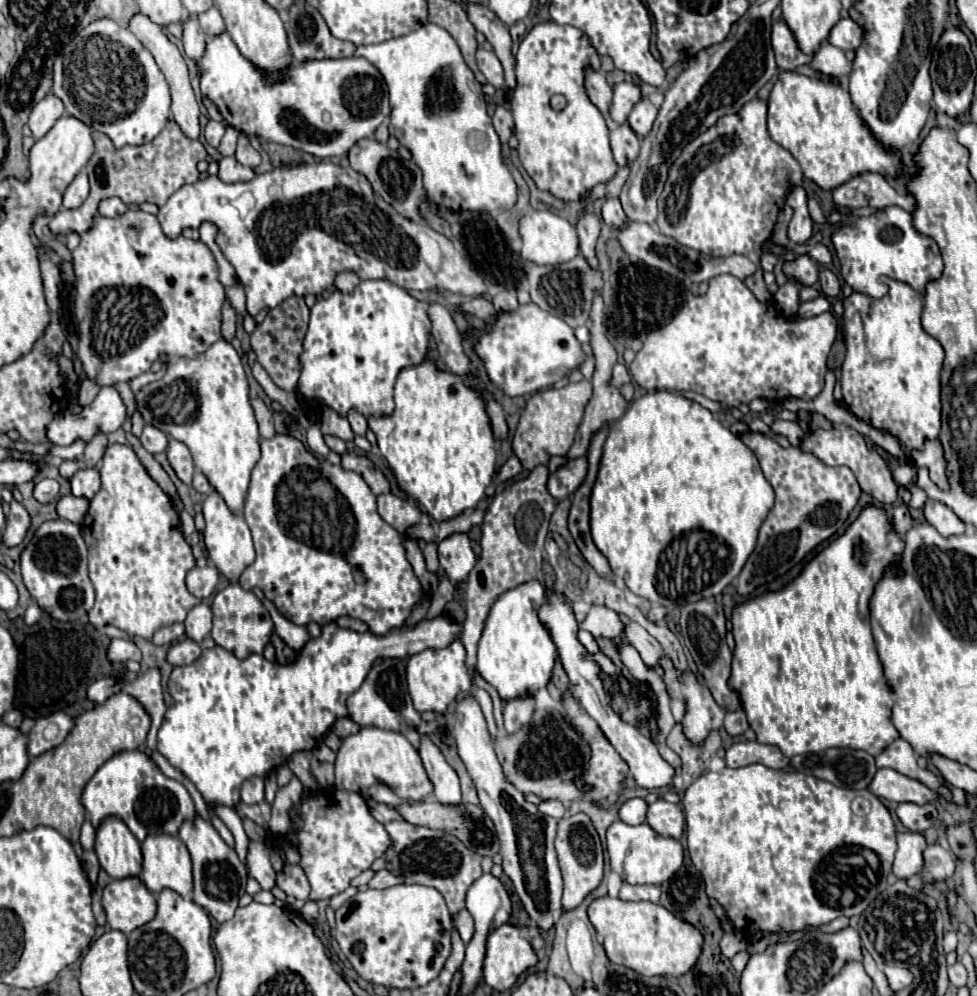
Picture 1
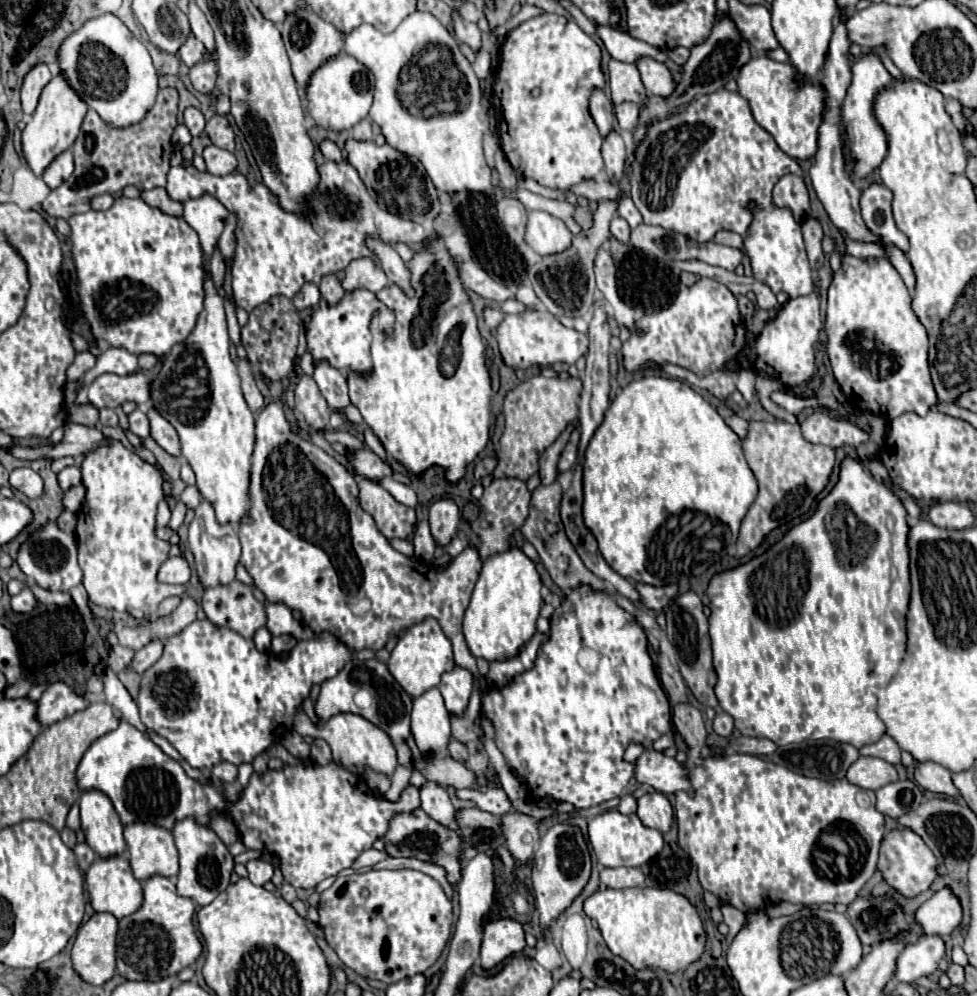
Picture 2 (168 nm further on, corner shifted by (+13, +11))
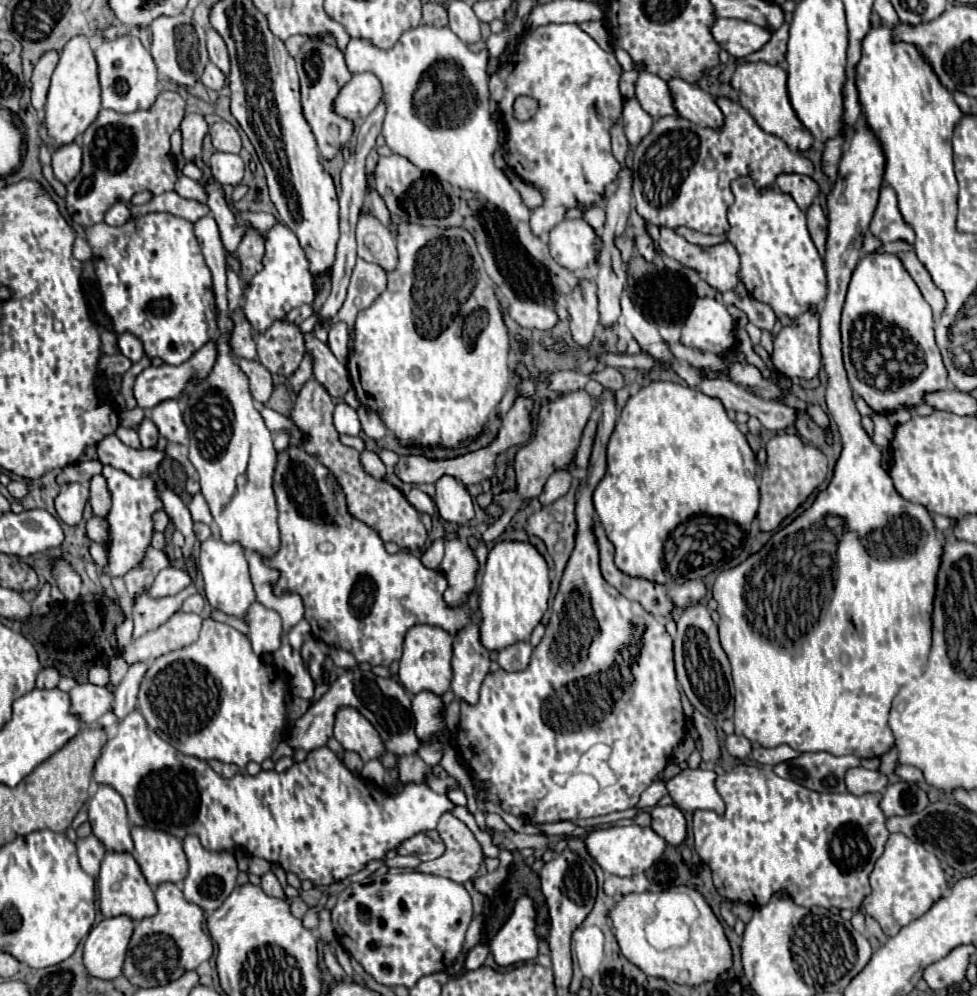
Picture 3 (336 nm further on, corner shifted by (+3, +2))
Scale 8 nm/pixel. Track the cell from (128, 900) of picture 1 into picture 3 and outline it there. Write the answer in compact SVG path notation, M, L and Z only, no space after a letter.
M117 851L105 853L105 859L101 863L101 873L99 873L99 905L105 917L129 915L131 919L141 921L145 917L155 915L157 903L155 903L153 889L143 879L143 873L139 871L139 865L135 863L131 853L117 853Z

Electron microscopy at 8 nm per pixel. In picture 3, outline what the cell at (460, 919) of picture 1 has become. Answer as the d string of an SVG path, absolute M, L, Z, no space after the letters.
M451 813L439 819L437 833L445 843L445 853L435 861L421 863L417 871L441 875L457 883L469 881L479 871L485 859L479 841L473 837L467 825L457 817L453 817Z

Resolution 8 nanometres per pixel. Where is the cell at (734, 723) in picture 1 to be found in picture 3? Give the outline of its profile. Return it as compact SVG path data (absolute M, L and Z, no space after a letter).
M729 735L725 739L725 747L737 759L745 759L751 755L751 741L745 737L739 737L739 735Z

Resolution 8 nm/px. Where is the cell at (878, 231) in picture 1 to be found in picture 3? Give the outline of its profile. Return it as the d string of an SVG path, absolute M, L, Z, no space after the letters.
M885 185L881 189L879 205L875 209L869 229L881 241L899 241L899 239L903 239L907 243L915 241L915 233L911 231L911 227L907 227L903 215L899 213L897 195L895 195L893 187Z

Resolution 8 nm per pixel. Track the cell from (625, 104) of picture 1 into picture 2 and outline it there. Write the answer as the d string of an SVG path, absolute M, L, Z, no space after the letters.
M611 60L609 62L609 88L611 88L613 104L621 104L621 102L643 104L647 98L647 92L639 78L639 70L633 64Z

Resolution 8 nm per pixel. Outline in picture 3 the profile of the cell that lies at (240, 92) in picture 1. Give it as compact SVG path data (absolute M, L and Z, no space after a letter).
M357 73L339 91L335 99L335 111L351 121L365 119L381 101L383 89L373 73Z

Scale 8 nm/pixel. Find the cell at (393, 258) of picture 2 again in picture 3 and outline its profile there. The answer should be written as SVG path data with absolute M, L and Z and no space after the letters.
M365 211L359 213L357 255L369 263L381 265L387 271L395 269L397 265L395 237L373 213L365 213Z

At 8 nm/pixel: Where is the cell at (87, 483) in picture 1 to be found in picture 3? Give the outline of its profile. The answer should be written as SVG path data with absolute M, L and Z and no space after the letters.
M71 483L61 489L55 499L55 511L67 525L77 525L83 519L83 509L89 499L89 489L81 483Z

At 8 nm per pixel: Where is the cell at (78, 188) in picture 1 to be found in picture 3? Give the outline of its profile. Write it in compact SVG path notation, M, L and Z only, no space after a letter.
M69 143L67 147L57 147L53 153L53 171L61 183L73 181L73 177L81 171L81 145Z

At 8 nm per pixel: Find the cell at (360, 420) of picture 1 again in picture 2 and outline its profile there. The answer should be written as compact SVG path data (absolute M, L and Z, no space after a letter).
M319 364L315 368L313 380L317 382L323 398L333 410L343 412L351 404L349 394L347 394L347 378L339 370L331 368L329 364Z

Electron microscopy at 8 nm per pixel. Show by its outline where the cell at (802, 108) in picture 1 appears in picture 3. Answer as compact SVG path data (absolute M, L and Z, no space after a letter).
M763 61L757 63L741 63L735 67L735 73L729 81L729 85L735 89L739 103L753 115L753 119L757 121L757 125L783 139L793 151L807 151L813 145L813 137L807 129L801 129L801 121L797 119L791 103L789 103L789 95L787 95L787 73L783 67L779 65L769 65Z

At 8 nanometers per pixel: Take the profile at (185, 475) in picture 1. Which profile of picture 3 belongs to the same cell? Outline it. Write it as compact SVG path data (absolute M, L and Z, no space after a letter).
M167 399L155 405L151 411L153 411L151 419L163 437L167 437L173 443L187 441L187 425L183 423L183 411L177 399Z

